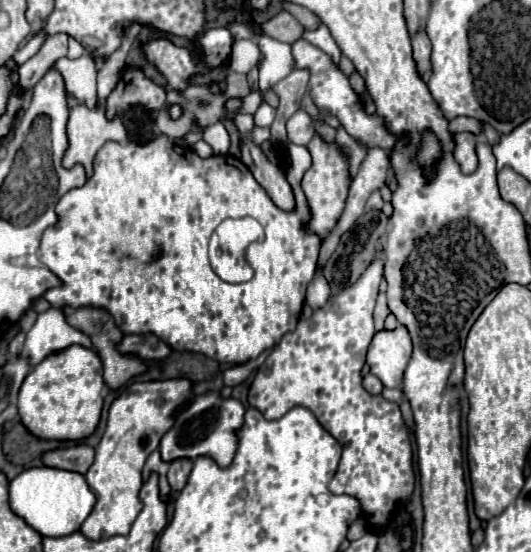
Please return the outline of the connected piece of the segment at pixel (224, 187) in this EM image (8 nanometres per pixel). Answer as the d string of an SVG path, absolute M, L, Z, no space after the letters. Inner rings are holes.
M158 136L154 140L150 140L148 144L136 144L136 142L128 142L128 144L118 144L118 142L106 142L98 154L96 154L96 160L94 160L94 176L80 188L74 188L70 192L66 192L58 206L56 206L56 214L60 216L58 224L50 226L44 236L42 236L42 242L40 242L40 264L46 266L54 276L58 276L58 280L62 282L62 286L58 288L52 288L44 294L44 298L58 310L64 310L66 306L70 308L82 308L82 306L92 306L92 308L104 308L106 312L110 312L114 316L114 320L118 322L118 328L124 332L124 334L156 334L162 342L166 342L172 350L178 350L178 352L200 352L200 354L206 354L218 362L224 362L224 364L246 364L248 360L254 360L256 356L260 356L264 350L268 348L274 348L280 338L286 334L286 332L292 332L298 324L298 318L300 318L300 310L302 310L302 304L304 304L304 294L306 294L306 286L308 282L314 278L314 272L316 272L316 262L318 262L318 252L320 252L320 244L322 244L322 238L318 238L318 234L310 234L306 230L306 222L310 222L310 206L306 202L306 196L300 188L300 182L302 182L302 174L312 166L312 158L310 158L310 152L306 146L298 146L298 144L288 144L286 146L286 160L290 162L288 170L286 170L286 178L294 190L294 196L296 196L296 210L292 212L284 212L280 210L272 200L270 196L266 194L266 190L256 182L256 178L250 174L250 170L246 168L246 164L230 154L222 154L222 156L210 156L210 158L200 158L192 148L188 146L178 146L174 142L170 142L170 138L166 136ZM244 216L250 216L250 218L256 218L264 232L266 232L266 240L264 242L254 242L248 250L246 250L246 258L248 262L252 264L252 268L256 270L254 278L248 280L248 282L242 282L242 284L228 284L224 280L220 280L214 270L210 268L210 262L208 262L208 240L212 236L212 232L216 230L216 226L226 220L226 218L244 218Z

